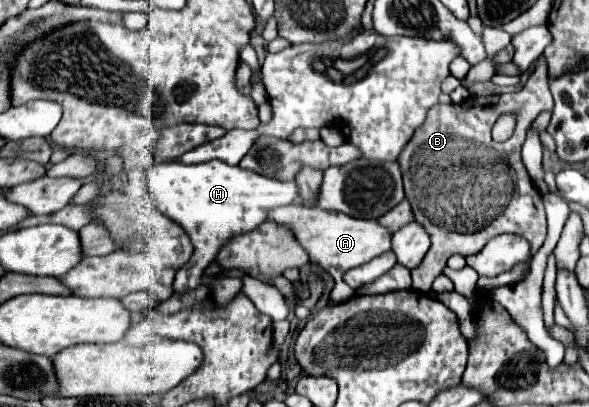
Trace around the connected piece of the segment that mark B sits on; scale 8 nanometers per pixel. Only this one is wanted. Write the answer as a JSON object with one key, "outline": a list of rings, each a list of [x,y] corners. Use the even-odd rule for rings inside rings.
{"outline":[[[541,55],[535,71],[529,75],[521,91],[469,97],[463,103],[435,105],[427,113],[425,123],[415,131],[399,155],[405,195],[413,207],[417,223],[421,223],[431,235],[431,249],[427,251],[421,267],[413,271],[415,291],[427,293],[429,283],[441,275],[451,255],[475,255],[497,235],[517,233],[531,243],[533,251],[543,245],[547,237],[545,209],[541,195],[523,165],[521,145],[535,117],[541,111],[551,109],[553,97],[549,91],[545,57]],[[507,113],[517,117],[517,125],[511,139],[497,143],[491,139],[491,127]]]}

